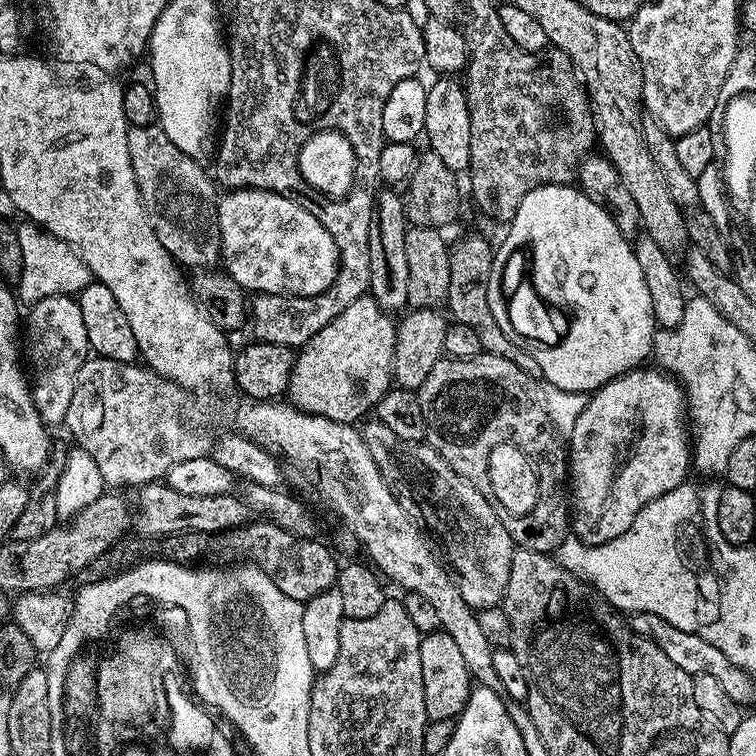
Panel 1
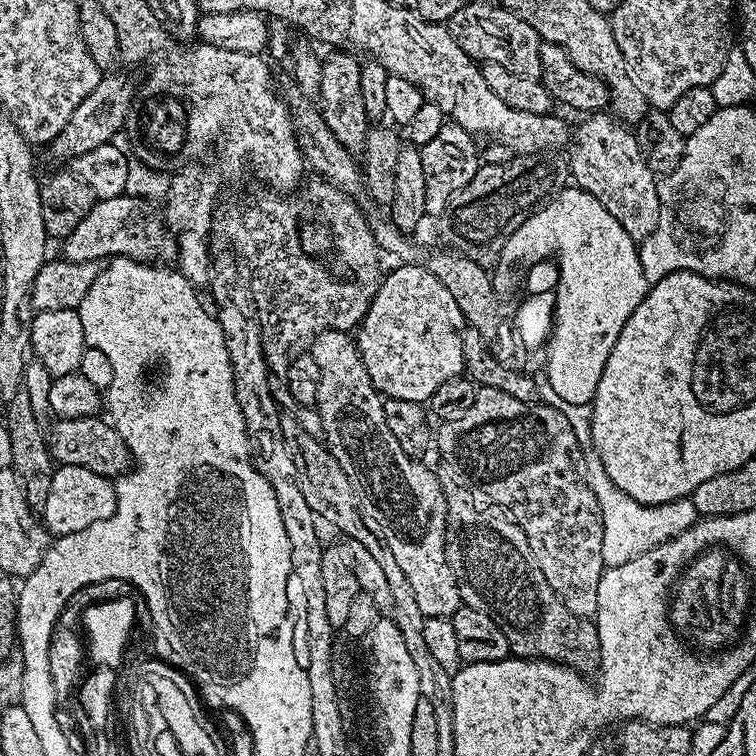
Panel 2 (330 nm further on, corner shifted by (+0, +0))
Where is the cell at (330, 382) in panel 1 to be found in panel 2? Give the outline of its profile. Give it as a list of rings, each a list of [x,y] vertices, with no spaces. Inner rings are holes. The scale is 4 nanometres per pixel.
[[[404,262],[396,267],[400,268],[381,279],[380,288],[370,302],[367,314],[355,329],[354,339],[366,366],[366,374],[370,374],[370,382],[381,396],[389,400],[424,404],[440,386],[465,371],[462,334],[466,321],[460,301],[450,294],[450,290],[446,290],[446,286],[442,286],[442,282],[438,282],[438,278],[434,278],[434,274],[430,274],[428,268],[416,262]]]

